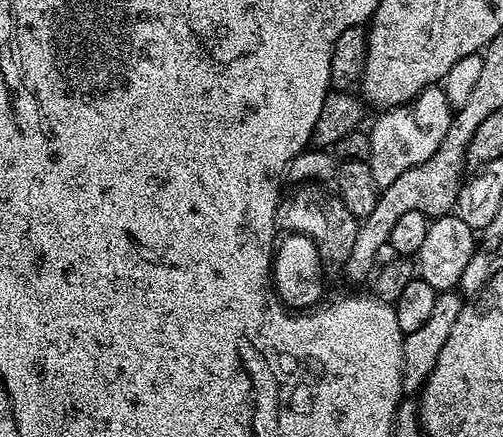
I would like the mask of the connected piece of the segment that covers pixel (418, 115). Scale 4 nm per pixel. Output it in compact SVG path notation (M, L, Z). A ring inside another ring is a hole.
M438 85L426 87L413 101L402 107L392 107L381 112L382 115L374 123L374 128L369 128L370 157L369 165L372 169L372 181L376 181L379 189L388 187L400 177L400 173L408 173L416 165L428 161L436 149L440 149L440 141L444 141L444 133L448 133L448 125L452 118L452 106L445 95L443 88Z

